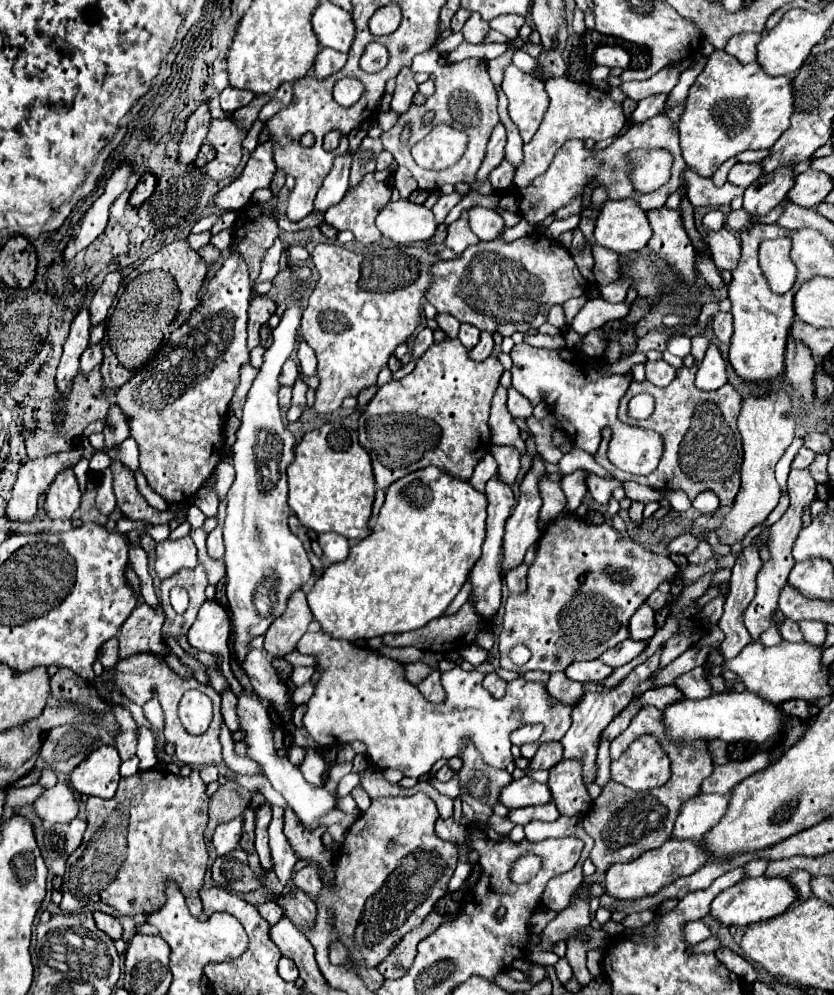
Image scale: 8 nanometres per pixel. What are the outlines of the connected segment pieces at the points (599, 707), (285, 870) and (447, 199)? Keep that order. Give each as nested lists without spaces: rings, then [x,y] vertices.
[[[658,650],[652,658],[648,658],[644,664],[636,666],[612,692],[602,692],[602,694],[584,694],[582,700],[576,704],[576,708],[572,710],[572,726],[570,730],[564,734],[564,738],[560,740],[562,744],[562,758],[564,760],[578,760],[582,764],[582,780],[584,784],[590,784],[596,780],[596,754],[598,754],[598,742],[600,742],[600,734],[602,730],[610,724],[610,720],[620,714],[632,700],[632,692],[636,690],[636,686],[646,680],[656,668],[658,668],[658,660],[660,660],[662,650]]]
[[[272,805],[272,820],[270,822],[270,848],[274,860],[274,872],[282,886],[288,884],[294,866],[300,862],[298,854],[292,850],[288,838],[282,832],[284,826],[284,808]]]
[[[452,192],[452,194],[442,194],[440,196],[440,200],[434,204],[434,208],[432,208],[432,212],[434,212],[434,216],[436,216],[436,222],[438,224],[442,224],[444,222],[444,218],[446,218],[446,214],[458,204],[462,200],[462,196],[458,194],[458,192]]]

